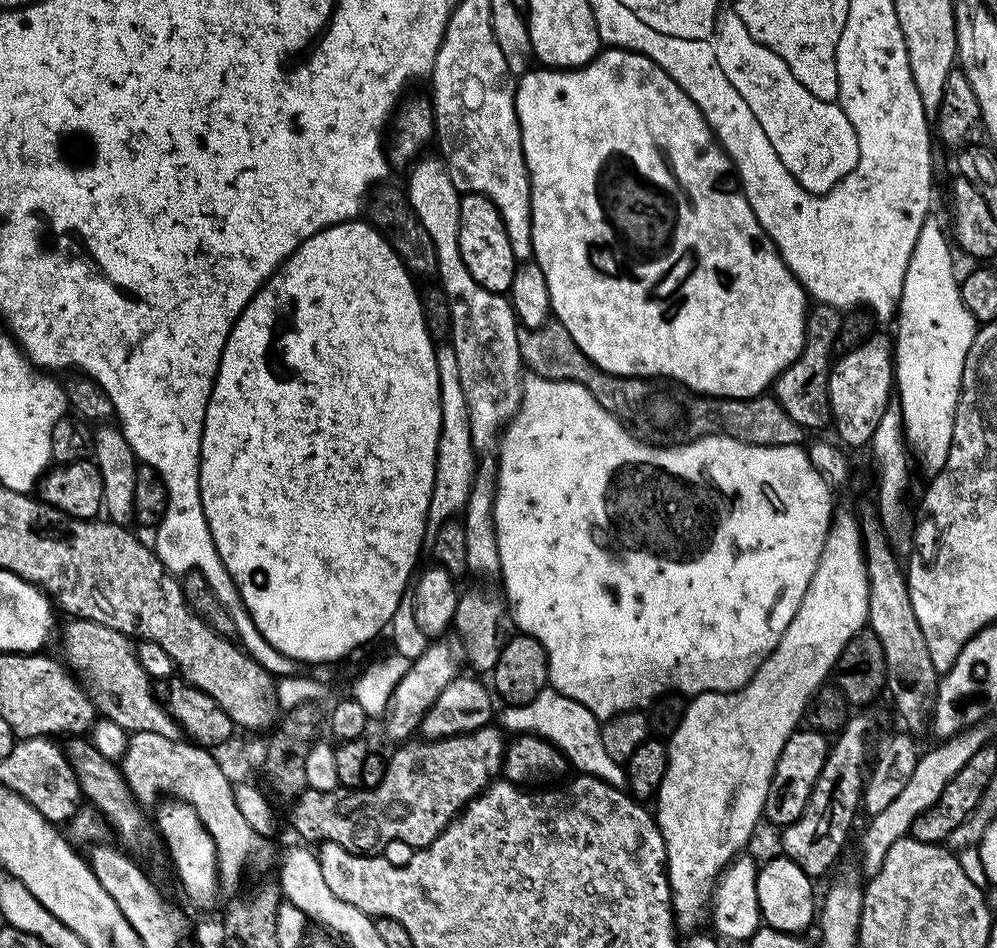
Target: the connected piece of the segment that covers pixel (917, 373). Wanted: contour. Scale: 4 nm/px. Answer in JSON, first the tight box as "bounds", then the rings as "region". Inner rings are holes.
{"bounds":[894,214,978,474],"region":[[[929,214],[922,222],[922,230],[918,230],[914,250],[910,250],[910,262],[906,262],[906,278],[894,317],[894,360],[897,365],[908,364],[908,384],[916,388],[916,417],[913,420],[911,417],[907,425],[906,444],[928,474],[944,469],[956,407],[962,398],[962,374],[978,331],[977,321],[960,297],[961,281],[956,276],[952,252],[949,233],[947,236],[935,215]]]}

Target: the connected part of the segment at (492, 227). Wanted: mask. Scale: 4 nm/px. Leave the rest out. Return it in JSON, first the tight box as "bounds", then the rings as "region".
{"bounds":[458,192,518,293],"region":[[[470,192],[460,197],[460,229],[458,246],[470,278],[491,292],[507,293],[514,282],[518,261],[514,250],[510,250],[510,238],[506,238],[506,226],[500,217],[500,211],[490,202],[490,198]]]}

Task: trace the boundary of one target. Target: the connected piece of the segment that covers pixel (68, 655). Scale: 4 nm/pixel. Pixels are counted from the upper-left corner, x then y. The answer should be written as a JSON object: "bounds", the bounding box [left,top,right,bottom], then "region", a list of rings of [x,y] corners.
{"bounds":[60,618,181,739],"region":[[[72,618],[64,628],[60,644],[64,647],[63,659],[67,667],[88,689],[97,713],[110,722],[118,722],[129,734],[149,732],[162,734],[162,738],[181,739],[180,727],[168,714],[161,697],[152,693],[154,681],[146,674],[142,662],[136,657],[136,644],[118,630],[102,626],[102,622]]]}

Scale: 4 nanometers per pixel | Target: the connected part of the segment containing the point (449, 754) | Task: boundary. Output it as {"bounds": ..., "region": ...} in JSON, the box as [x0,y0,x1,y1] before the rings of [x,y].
{"bounds":[291,726,506,854],"region":[[[487,726],[458,736],[429,739],[427,742],[423,739],[413,739],[411,742],[401,743],[397,747],[400,749],[392,757],[387,757],[380,792],[372,788],[333,792],[305,788],[291,801],[293,830],[304,840],[329,840],[346,851],[357,854],[379,853],[388,843],[395,840],[406,842],[415,850],[425,848],[430,842],[434,842],[434,838],[438,838],[438,834],[444,832],[448,823],[455,820],[475,796],[480,795],[501,775],[506,739],[504,740],[505,733],[499,727],[494,727],[496,726]]]}

